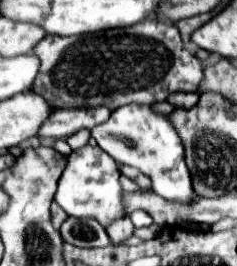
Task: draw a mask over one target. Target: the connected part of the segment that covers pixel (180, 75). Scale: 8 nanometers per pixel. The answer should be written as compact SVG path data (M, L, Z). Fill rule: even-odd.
M145 19L141 23L123 29L107 29L93 35L77 35L77 37L45 35L37 43L33 53L41 59L41 69L29 91L39 93L55 109L105 105L111 111L115 111L117 107L127 103L151 105L157 101L165 101L171 93L177 91L197 91L203 75L201 61L183 47L177 27L159 19Z

